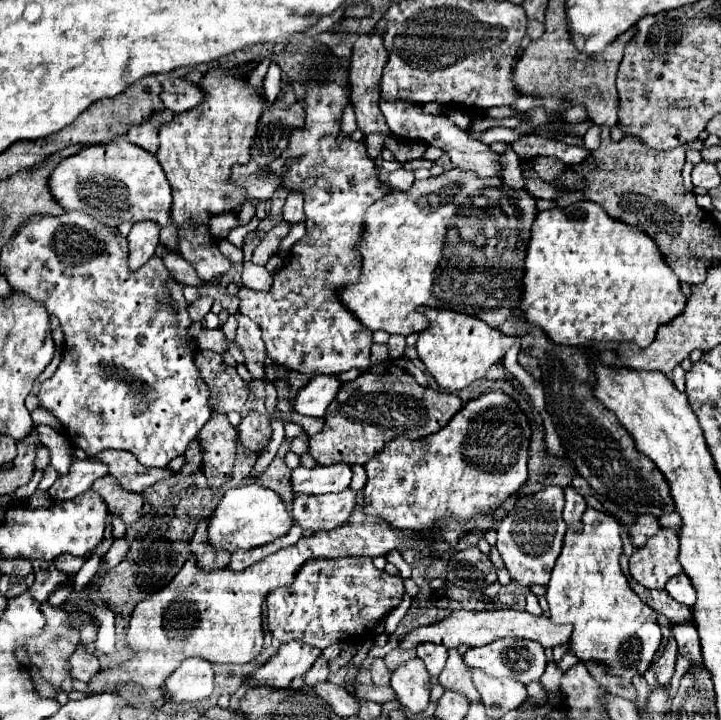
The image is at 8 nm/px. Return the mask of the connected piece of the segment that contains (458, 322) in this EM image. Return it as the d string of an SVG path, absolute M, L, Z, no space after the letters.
M422 307L420 313L428 317L430 327L418 335L416 351L420 349L420 361L426 365L436 383L446 391L460 391L472 381L484 377L492 365L496 365L514 343L514 337L502 335L498 329L486 325L478 317L456 313L450 309Z

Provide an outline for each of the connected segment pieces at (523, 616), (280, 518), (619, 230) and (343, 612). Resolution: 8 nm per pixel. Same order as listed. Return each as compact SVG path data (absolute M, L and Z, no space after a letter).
M496 609L496 611L452 611L442 621L436 621L432 625L424 625L418 629L412 629L406 633L400 641L400 649L416 649L420 643L440 643L446 647L482 647L496 639L514 637L514 639L530 639L538 641L542 647L556 647L570 641L572 625L556 625L548 617L534 617L526 611L514 611L514 609Z
M240 485L234 489L228 489L214 513L208 521L208 543L220 551L226 549L228 553L234 551L248 551L260 545L266 545L282 535L288 533L292 527L292 517L286 511L284 501L270 489L262 485Z
M584 201L576 213L550 209L536 215L526 247L522 285L524 293L518 309L526 321L538 325L554 343L574 347L592 341L630 341L644 349L654 341L658 327L676 319L686 307L680 281L656 243L640 229L610 219L600 205L590 201Z
M370 557L310 559L296 571L292 585L276 588L266 597L266 623L282 643L296 639L316 649L326 649L338 641L348 643L370 637L376 623L396 609L402 599L402 577L376 569Z

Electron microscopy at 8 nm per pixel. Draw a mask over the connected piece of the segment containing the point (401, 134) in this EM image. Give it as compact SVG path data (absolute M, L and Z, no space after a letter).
M380 97L380 111L386 117L386 123L392 131L394 137L404 139L404 141L422 141L426 145L434 145L434 147L442 147L448 155L454 167L462 169L462 171L472 171L474 175L488 179L488 177L500 177L500 155L494 153L488 145L472 139L466 131L462 131L458 125L454 125L444 113L438 115L426 115L422 111L422 107L418 103L412 101L388 101L384 97Z

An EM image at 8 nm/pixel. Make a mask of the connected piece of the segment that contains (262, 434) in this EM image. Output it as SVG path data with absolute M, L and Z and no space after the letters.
M250 411L238 427L238 439L242 441L244 447L252 451L262 451L268 445L270 435L272 435L270 421L266 415L258 411Z

